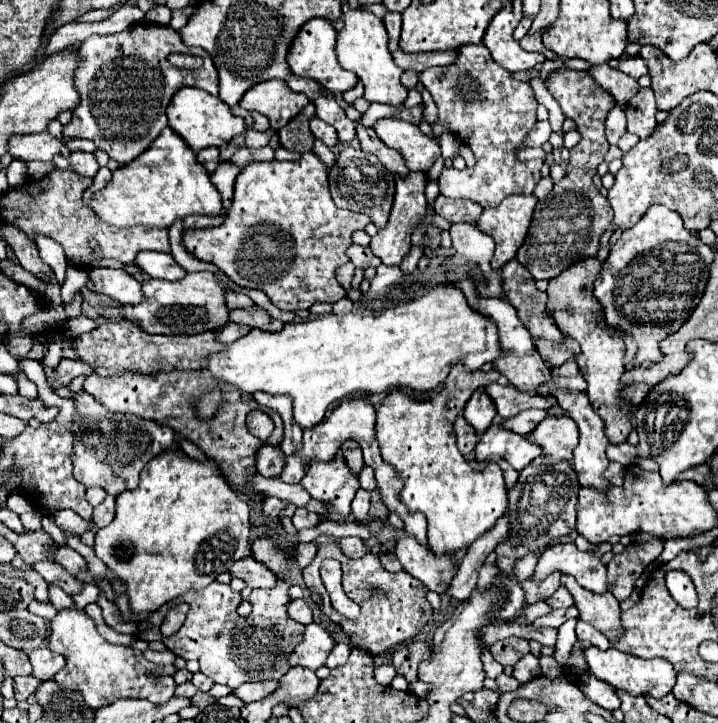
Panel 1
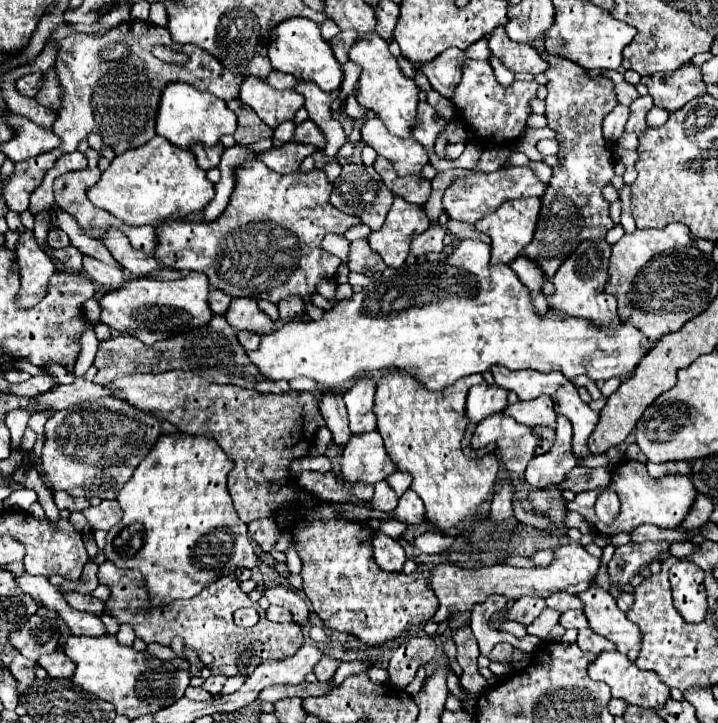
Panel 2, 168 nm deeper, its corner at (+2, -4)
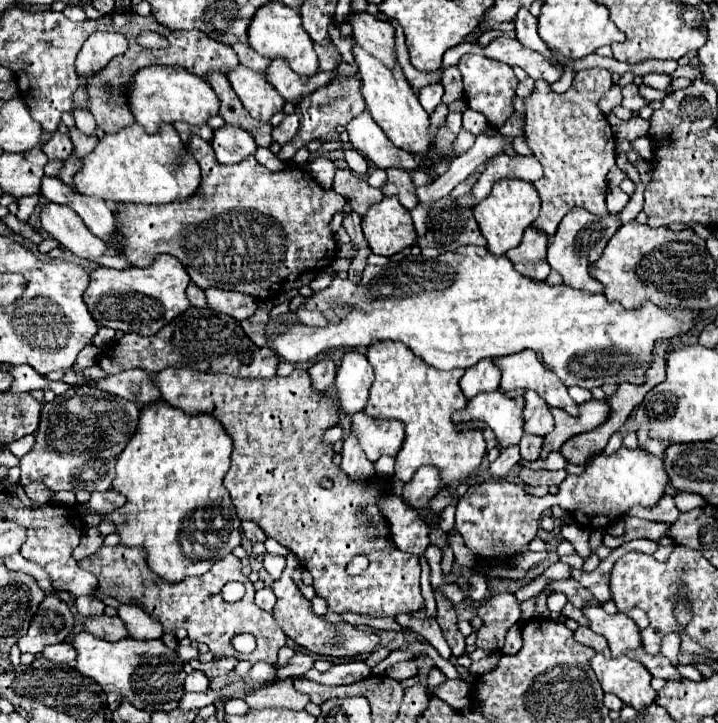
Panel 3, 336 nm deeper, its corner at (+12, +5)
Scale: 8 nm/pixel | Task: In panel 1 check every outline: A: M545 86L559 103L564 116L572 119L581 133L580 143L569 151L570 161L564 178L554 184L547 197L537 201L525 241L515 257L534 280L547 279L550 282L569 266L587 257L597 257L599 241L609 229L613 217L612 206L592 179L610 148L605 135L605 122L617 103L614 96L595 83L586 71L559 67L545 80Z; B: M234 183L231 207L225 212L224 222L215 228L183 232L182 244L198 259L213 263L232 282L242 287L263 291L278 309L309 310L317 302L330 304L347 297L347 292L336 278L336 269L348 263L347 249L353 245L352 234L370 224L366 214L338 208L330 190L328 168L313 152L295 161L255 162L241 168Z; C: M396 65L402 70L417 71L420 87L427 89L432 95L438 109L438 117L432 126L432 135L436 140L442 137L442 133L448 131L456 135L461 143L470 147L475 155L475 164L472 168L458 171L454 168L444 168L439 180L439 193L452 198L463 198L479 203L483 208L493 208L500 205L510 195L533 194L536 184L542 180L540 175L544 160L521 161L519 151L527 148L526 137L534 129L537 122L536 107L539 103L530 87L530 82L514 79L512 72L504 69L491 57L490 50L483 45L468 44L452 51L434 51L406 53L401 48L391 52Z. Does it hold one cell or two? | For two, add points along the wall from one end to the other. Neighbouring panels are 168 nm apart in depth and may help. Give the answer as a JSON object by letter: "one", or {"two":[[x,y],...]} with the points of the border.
{"A":"one","B":"one","C":{"two":[[457,50],[453,61],[443,65],[429,66],[418,73]]}}

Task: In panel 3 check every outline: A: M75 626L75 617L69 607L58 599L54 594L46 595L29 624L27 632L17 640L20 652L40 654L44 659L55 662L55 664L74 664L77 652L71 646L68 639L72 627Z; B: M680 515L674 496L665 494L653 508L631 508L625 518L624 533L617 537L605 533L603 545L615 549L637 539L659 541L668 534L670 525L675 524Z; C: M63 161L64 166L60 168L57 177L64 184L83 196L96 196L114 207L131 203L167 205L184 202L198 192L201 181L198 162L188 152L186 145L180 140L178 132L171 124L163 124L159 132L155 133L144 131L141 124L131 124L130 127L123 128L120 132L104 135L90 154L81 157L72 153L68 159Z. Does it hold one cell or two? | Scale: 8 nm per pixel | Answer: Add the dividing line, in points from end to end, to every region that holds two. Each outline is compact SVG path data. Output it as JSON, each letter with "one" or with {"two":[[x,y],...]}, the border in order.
{"A":{"two":[[67,640],[51,643],[42,652]]},"B":{"two":[[627,516],[636,516],[669,525]]},"C":{"two":[[83,157],[82,165],[72,178],[75,190]]}}

